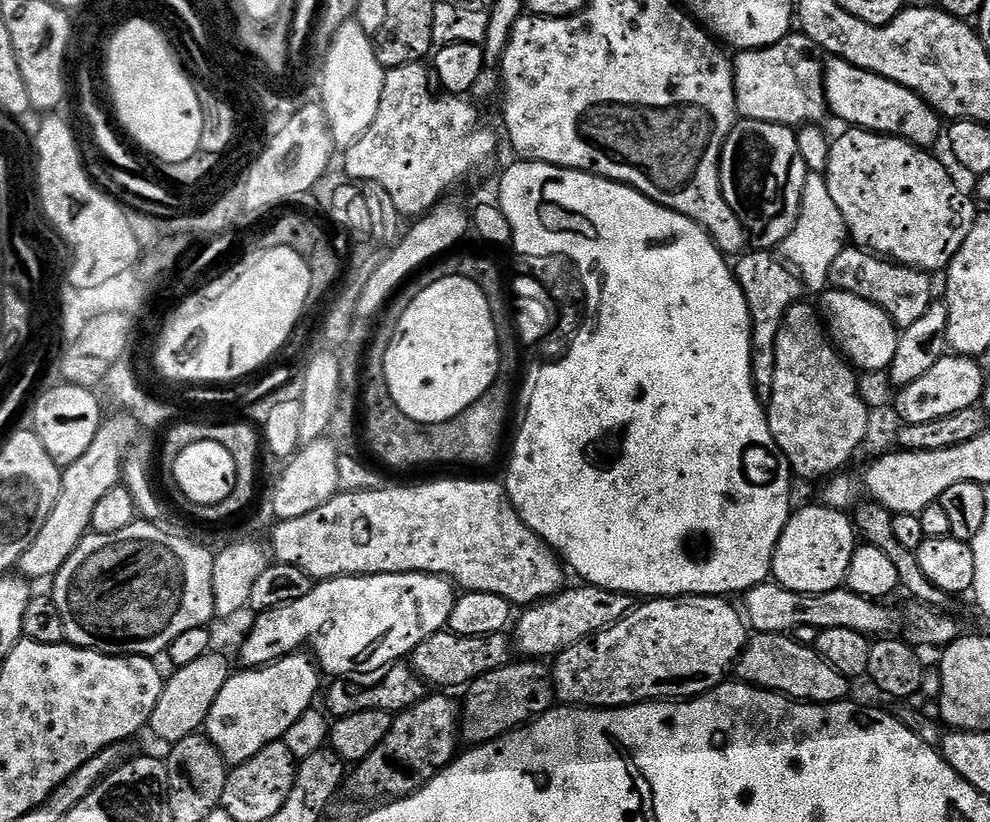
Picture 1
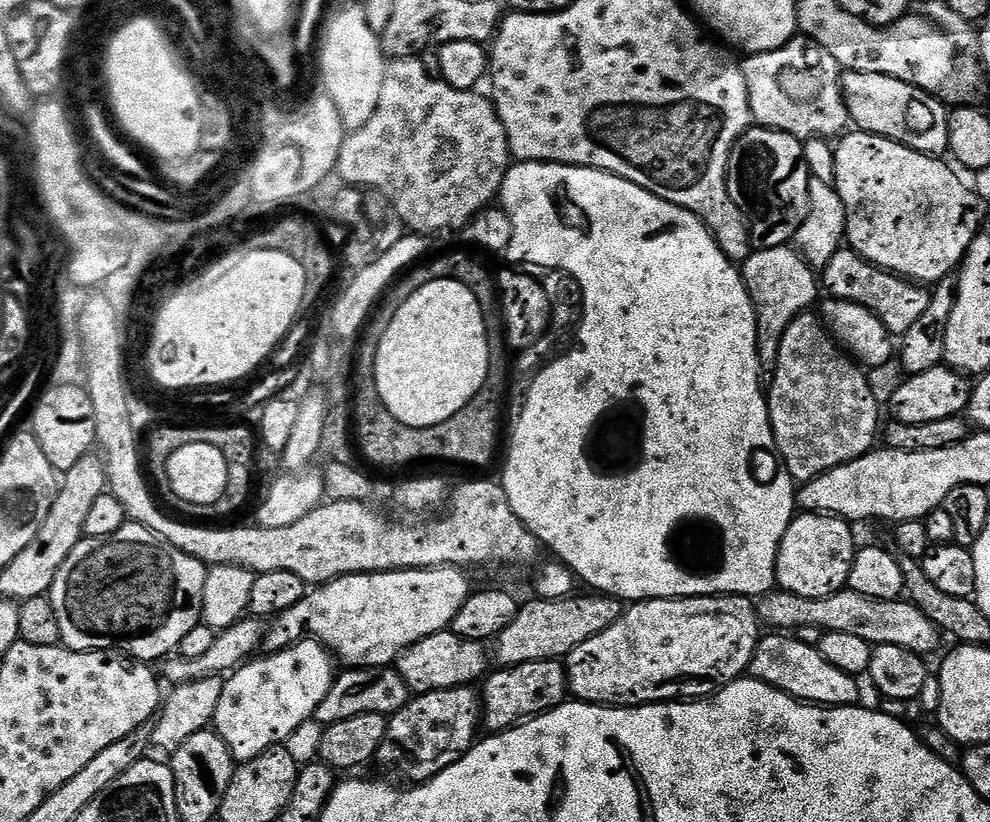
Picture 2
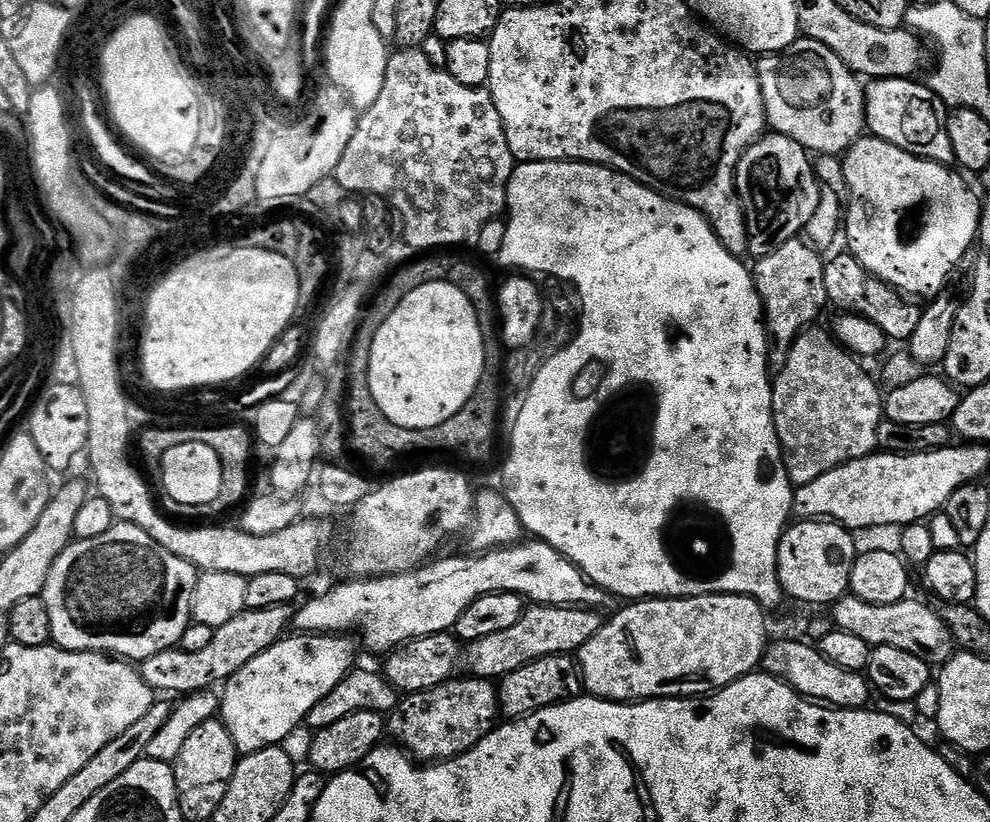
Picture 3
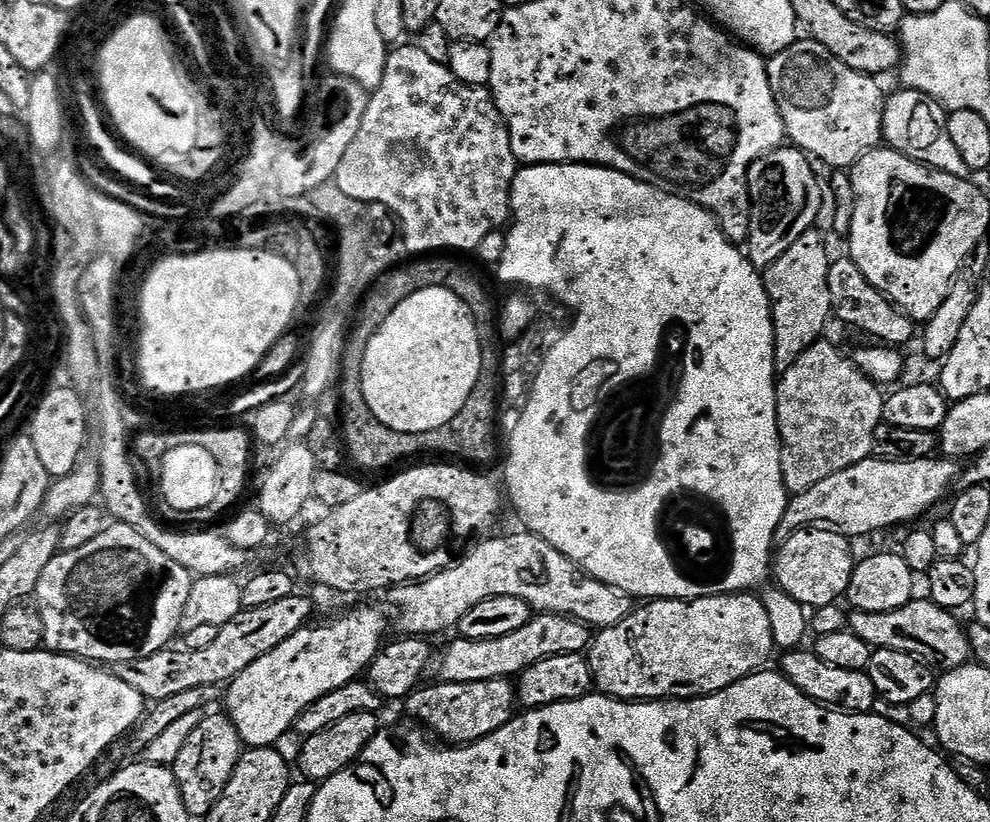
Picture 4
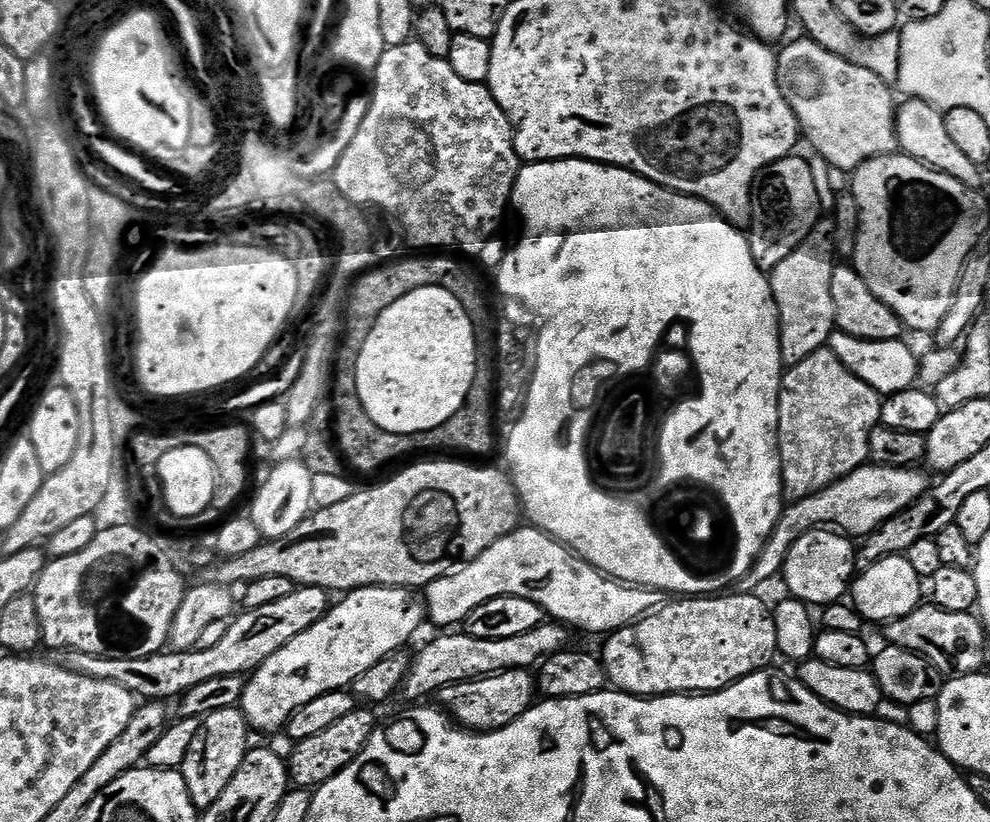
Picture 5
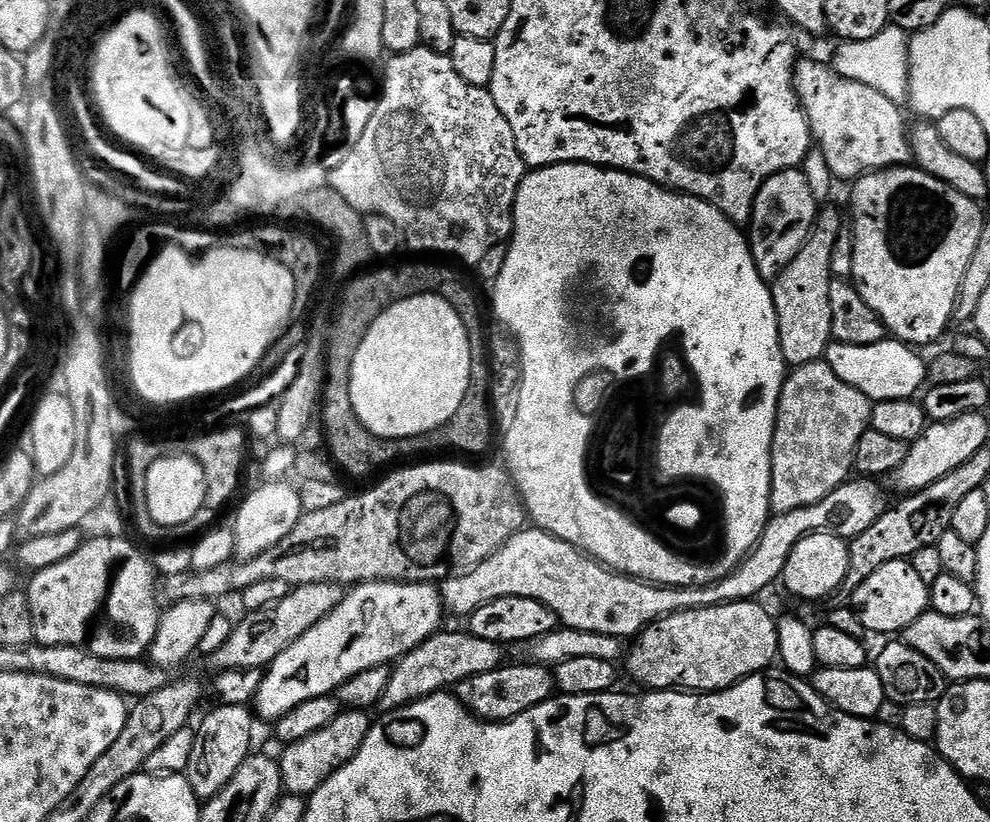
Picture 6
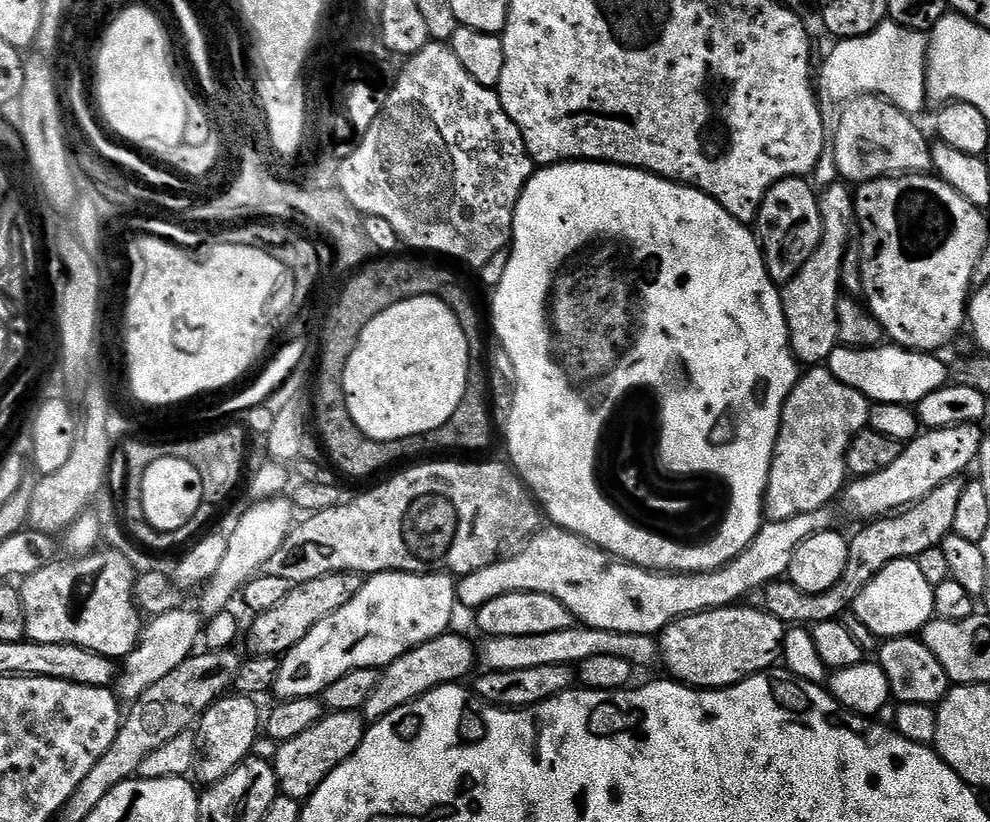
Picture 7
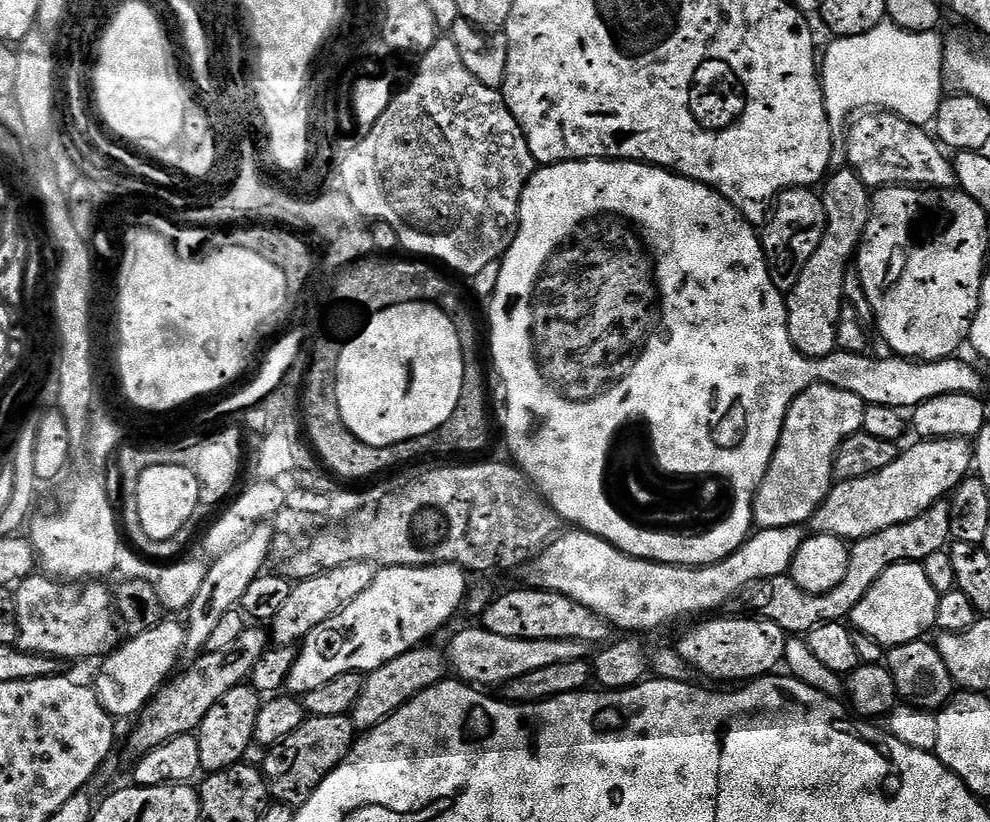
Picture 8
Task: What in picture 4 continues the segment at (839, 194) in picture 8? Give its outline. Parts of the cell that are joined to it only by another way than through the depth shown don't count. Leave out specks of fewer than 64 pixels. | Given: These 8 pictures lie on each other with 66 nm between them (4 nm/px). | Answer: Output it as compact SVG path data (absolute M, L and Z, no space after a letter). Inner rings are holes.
M810 230L778 258L769 268L763 269L766 294L772 303L772 325L774 326L774 366L783 374L802 358L811 344L825 335L824 327L833 319L828 285L830 255L824 245L823 235Z

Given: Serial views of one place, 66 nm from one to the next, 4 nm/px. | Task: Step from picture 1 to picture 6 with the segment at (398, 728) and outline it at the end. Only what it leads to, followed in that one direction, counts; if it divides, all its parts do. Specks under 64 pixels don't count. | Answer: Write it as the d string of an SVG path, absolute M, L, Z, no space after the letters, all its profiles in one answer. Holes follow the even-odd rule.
M505 663L486 674L474 674L455 685L454 694L472 711L472 715L480 717L481 720L503 722L514 719L518 714L526 714L526 710L551 700L557 686L553 669L549 665L523 663Z

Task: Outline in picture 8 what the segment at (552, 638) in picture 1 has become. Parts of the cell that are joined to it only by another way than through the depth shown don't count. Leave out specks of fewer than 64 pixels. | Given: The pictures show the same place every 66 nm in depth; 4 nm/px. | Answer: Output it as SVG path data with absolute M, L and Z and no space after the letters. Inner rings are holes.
M432 646L412 648L406 654L398 654L398 658L390 658L382 666L364 676L364 685L358 694L358 702L354 702L350 713L352 725L358 730L377 728L386 717L394 714L408 700L413 700L427 688L439 684L446 676L446 656L443 651Z

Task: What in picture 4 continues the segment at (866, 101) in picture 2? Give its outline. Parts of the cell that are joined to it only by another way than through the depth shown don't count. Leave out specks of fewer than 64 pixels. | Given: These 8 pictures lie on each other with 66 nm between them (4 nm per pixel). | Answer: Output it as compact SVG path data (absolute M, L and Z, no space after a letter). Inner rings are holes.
M901 87L887 97L884 102L884 139L883 143L911 160L917 160L927 168L937 168L946 174L967 177L969 175L966 162L962 162L962 154L954 147L948 129L948 112L945 107L925 93L916 89Z

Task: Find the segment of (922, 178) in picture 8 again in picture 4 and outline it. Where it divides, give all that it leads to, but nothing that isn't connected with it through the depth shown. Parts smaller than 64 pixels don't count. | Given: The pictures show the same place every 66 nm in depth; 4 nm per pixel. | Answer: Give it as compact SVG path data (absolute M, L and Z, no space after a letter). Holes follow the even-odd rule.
M811 38L797 39L786 50L775 53L767 61L770 90L778 102L787 139L813 161L821 160L832 170L848 170L872 151L881 147L884 139L884 102L886 92L880 89L880 80L866 72L859 72L842 62L826 46Z

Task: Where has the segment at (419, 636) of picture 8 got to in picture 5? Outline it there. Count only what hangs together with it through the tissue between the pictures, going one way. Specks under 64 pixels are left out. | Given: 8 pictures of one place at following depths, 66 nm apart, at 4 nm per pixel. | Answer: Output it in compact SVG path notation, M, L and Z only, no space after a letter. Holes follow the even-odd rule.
M355 588L343 598L329 607L327 614L310 630L302 630L298 638L293 638L278 650L278 654L270 654L262 666L247 677L244 693L238 705L244 717L248 720L249 729L256 728L264 734L281 731L287 725L288 719L294 715L306 702L314 702L327 692L339 692L347 689L358 674L366 674L374 662L386 658L386 654L399 652L404 643L426 624L426 605L415 591L406 588Z

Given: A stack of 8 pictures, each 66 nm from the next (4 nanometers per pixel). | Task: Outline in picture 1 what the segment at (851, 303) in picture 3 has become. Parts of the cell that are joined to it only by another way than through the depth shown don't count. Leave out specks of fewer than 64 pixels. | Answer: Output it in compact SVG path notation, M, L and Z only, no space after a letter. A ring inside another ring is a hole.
M847 246L838 258L830 265L828 283L837 292L849 292L858 298L866 298L866 302L874 302L892 319L897 329L903 330L914 326L922 314L934 303L932 296L933 277L921 268L911 268L905 264L877 256L867 248Z

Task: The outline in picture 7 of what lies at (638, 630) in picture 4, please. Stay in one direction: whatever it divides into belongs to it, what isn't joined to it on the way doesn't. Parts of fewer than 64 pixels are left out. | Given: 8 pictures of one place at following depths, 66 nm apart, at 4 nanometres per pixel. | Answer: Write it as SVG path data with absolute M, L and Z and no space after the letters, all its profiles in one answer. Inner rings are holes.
M759 606L744 607L715 608L693 616L683 616L680 620L675 620L673 624L667 624L658 636L660 660L668 671L665 673L671 679L687 684L689 688L711 690L728 688L731 684L742 682L755 672L768 672L771 664L781 659L786 625Z

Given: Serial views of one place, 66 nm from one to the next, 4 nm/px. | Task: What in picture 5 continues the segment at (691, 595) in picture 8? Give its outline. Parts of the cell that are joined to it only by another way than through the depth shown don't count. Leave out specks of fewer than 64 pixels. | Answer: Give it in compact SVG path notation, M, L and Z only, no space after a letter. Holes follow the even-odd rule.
M869 462L846 474L829 488L801 500L791 501L781 512L779 522L774 526L768 541L764 543L764 549L752 563L751 570L745 574L743 587L756 590L759 584L764 584L775 576L777 579L784 571L784 559L790 554L792 544L804 532L812 532L815 528L827 528L839 530L849 538L870 535L874 529L882 526L882 522L909 508L930 487L930 480L916 471L920 470L915 467L887 468L885 464ZM517 527L516 531L498 538L498 542L494 542L490 550L478 554L474 562L430 582L422 592L427 619L431 623L433 620L440 630L448 630L463 625L470 610L482 606L482 602L513 596L534 602L553 621L565 626L581 628L584 632L611 634L641 620L665 603L665 593L635 584L621 584L599 572L593 564L587 564L572 549L539 528L524 527Z

